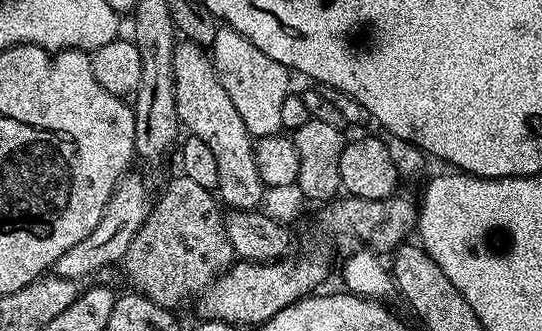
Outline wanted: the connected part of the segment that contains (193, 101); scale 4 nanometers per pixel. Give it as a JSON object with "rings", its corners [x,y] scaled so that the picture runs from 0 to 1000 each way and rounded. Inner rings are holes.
{"rings":[[[332,121],[319,154],[319,251],[332,381],[351,411],[375,423],[400,477],[402,604],[426,631],[478,631],[489,562],[470,489],[467,417],[437,347],[430,299],[408,263],[387,157],[354,124]]]}

